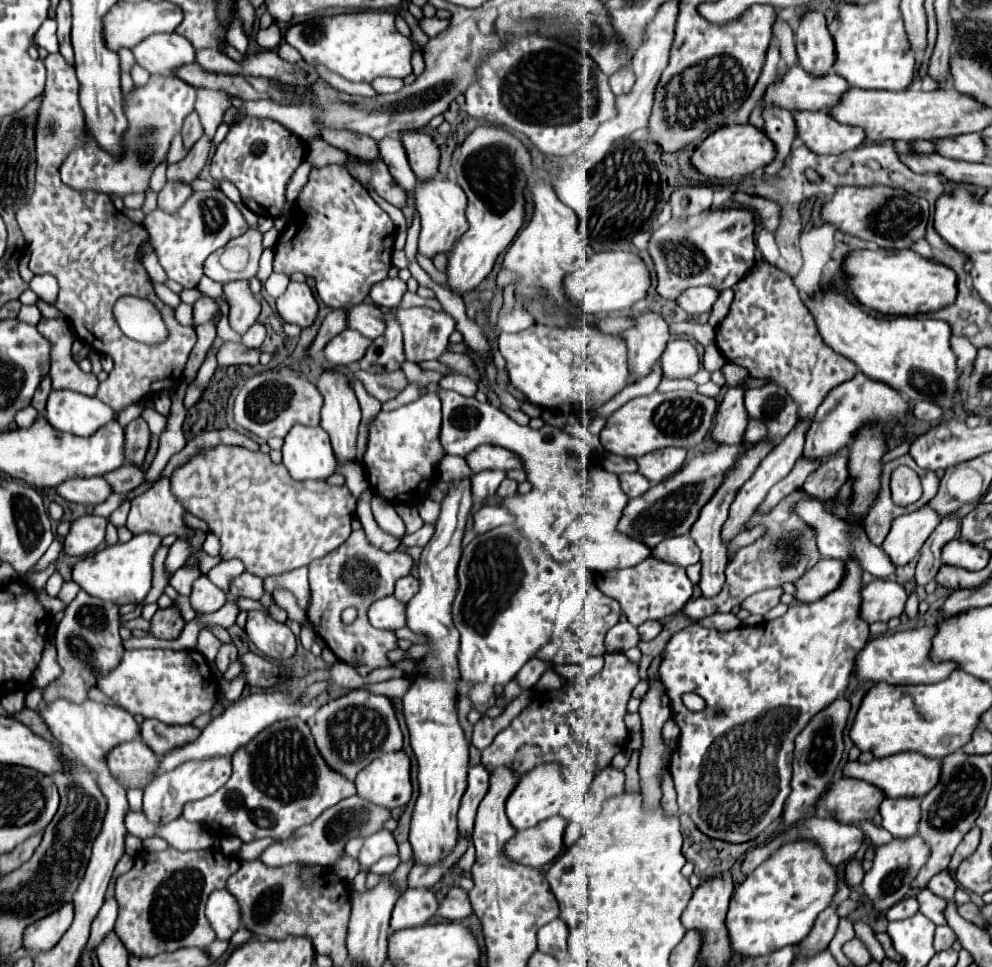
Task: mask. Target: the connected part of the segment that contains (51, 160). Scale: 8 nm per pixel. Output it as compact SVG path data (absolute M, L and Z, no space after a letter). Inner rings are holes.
M59 53L49 55L45 67L47 85L41 115L37 119L37 183L29 203L17 211L17 223L31 249L29 269L51 273L59 281L59 295L53 307L65 315L81 341L113 359L115 367L107 381L99 383L95 397L109 405L117 415L127 405L147 399L151 393L169 391L175 381L183 377L197 335L193 327L179 325L173 317L173 309L163 305L153 293L149 275L139 261L139 249L149 239L145 227L129 221L113 207L111 199L105 199L105 195L93 195L93 191L81 195L79 191L69 191L69 187L61 183L59 165L83 135L85 117L79 105L79 81L75 69L69 67ZM125 295L147 299L159 309L169 331L163 343L145 345L131 341L121 333L113 315L113 305Z

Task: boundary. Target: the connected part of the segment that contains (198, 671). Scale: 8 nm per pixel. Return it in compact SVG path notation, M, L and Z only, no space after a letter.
M133 649L125 651L121 663L107 675L99 675L97 687L131 715L153 717L171 725L191 723L215 705L219 681L199 651Z

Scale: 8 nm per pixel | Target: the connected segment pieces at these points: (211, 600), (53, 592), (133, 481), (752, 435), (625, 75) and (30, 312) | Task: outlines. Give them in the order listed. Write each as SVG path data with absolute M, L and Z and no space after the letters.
M201 575L193 583L191 605L197 613L215 613L227 603L227 595L213 583L209 583L207 575Z
M53 573L53 575L49 577L47 585L45 585L45 591L47 591L47 595L51 595L51 597L57 597L57 593L59 593L61 585L63 585L63 577L61 577L61 573Z
M119 467L119 471L109 471L109 475L103 475L105 481L111 485L113 493L127 493L131 491L133 487L137 487L139 483L145 481L145 473L139 469L139 467Z
M749 417L747 429L745 429L745 439L749 439L749 443L755 443L759 439L765 437L765 425L753 417Z
M629 67L619 69L619 71L615 71L615 73L609 77L609 85L611 85L611 91L613 91L615 95L621 95L621 93L629 91L629 89L633 87L633 83L635 83L635 75L633 75L633 71L631 71Z
M23 305L17 317L21 317L25 323L33 323L33 325L37 325L39 319L41 319L41 313L39 313L39 309L37 309L35 305Z

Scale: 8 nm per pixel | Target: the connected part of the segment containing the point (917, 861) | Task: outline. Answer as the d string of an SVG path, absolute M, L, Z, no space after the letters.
M915 835L913 839L907 839L907 841L893 839L891 843L877 847L873 867L865 873L865 879L861 883L863 895L871 903L871 907L875 911L887 911L893 905L897 905L901 899L905 899L911 891L911 881L917 877L917 873L925 865L927 857L929 857L929 847L925 847L925 843L921 843L919 835Z

